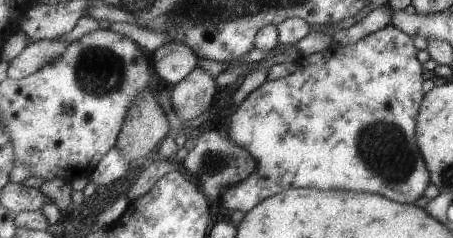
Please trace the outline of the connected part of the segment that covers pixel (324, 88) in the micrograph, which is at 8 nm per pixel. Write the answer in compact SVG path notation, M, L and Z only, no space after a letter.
M390 25L388 28L363 38L361 42L350 46L334 44L328 50L307 56L300 56L297 62L298 69L293 74L279 80L266 81L257 90L252 92L232 116L230 126L230 138L235 144L249 150L258 160L258 171L245 182L235 184L223 194L223 206L229 212L237 210L251 212L261 205L261 202L268 200L271 196L289 190L291 186L307 186L307 188L319 188L319 190L333 190L333 188L347 188L347 190L365 190L365 192L377 192L387 196L399 203L415 203L419 198L425 197L427 188L431 186L432 174L429 171L428 163L424 158L424 151L420 149L418 125L420 111L427 94L423 90L425 84L425 66L418 58L419 48L415 44L415 38L405 34L403 30Z

